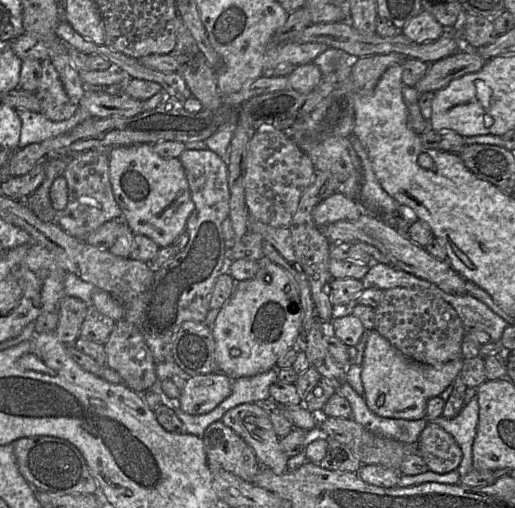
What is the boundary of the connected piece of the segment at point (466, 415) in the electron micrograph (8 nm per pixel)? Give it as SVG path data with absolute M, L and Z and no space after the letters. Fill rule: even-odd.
M475 395L472 400L464 405L460 413L447 419L439 416L429 422L435 423L447 431L456 440L462 451L462 459L457 471L460 477L465 476L472 467L472 444L476 435L479 418L479 403Z

